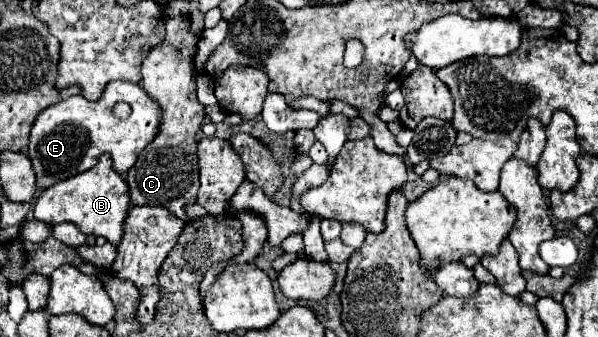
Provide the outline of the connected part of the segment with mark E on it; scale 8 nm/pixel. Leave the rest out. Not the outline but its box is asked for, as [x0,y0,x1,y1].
[28,81,162,189]

